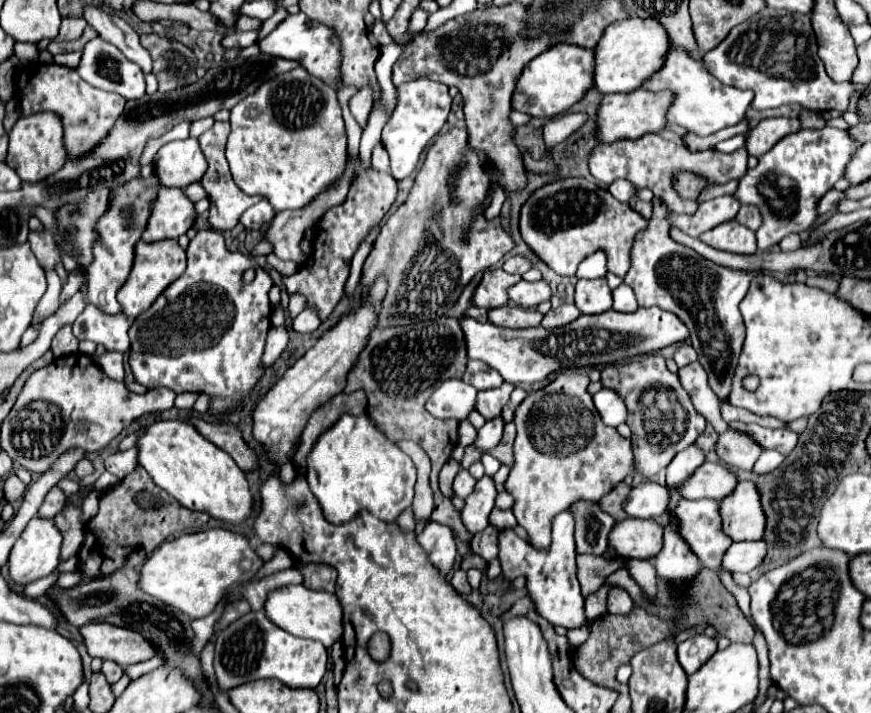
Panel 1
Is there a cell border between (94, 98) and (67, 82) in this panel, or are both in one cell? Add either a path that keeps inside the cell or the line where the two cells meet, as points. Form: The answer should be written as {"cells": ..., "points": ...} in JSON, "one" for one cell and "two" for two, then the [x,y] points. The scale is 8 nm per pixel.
{"cells":"one","points":[[85,104]]}

